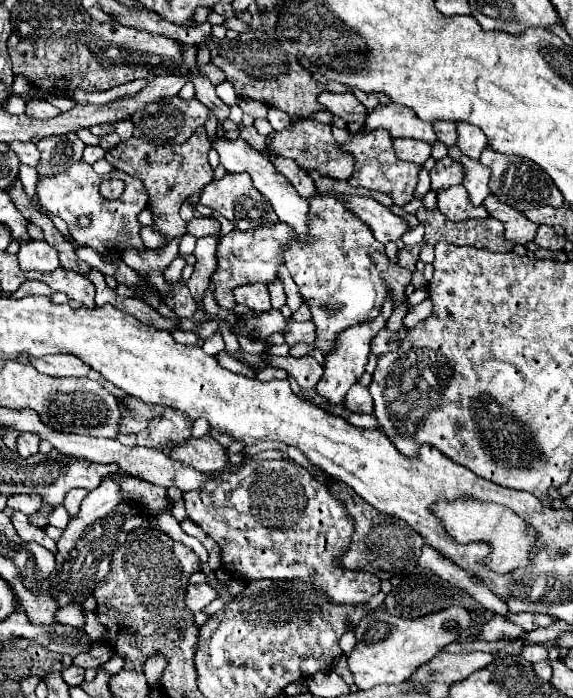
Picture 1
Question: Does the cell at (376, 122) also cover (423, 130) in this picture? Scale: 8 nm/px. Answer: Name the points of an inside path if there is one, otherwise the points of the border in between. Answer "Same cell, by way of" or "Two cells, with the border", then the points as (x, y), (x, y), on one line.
Same cell, by way of (399, 119)

